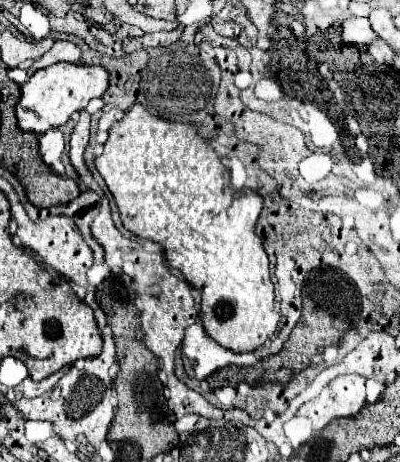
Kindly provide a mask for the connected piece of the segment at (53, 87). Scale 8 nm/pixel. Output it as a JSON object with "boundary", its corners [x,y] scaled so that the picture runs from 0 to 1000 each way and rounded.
{"boundary":[[[133,139],[88,156],[58,186],[53,212],[43,221],[43,255],[48,273],[63,286],[113,290],[123,277],[148,277],[163,268],[183,242],[208,238],[223,216],[253,212],[273,190],[273,156],[258,143],[218,143],[218,139]]]}

